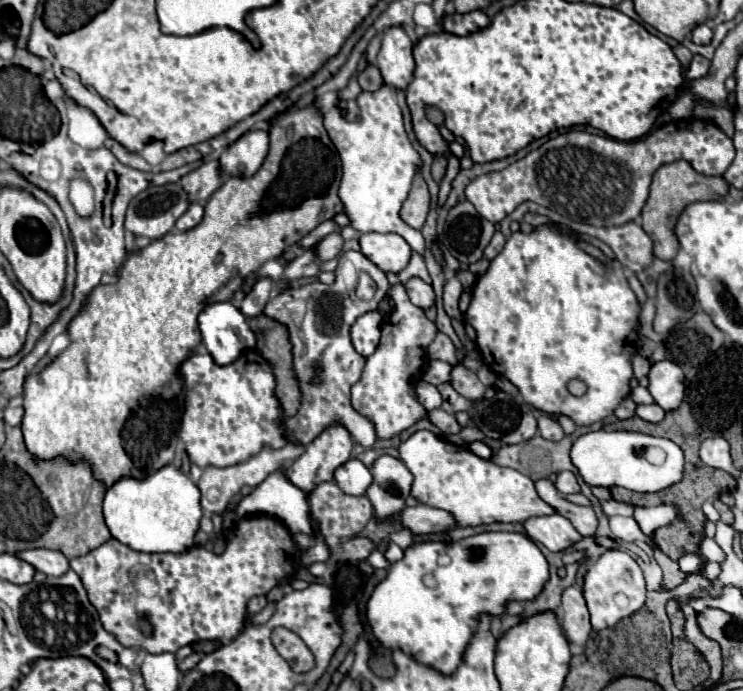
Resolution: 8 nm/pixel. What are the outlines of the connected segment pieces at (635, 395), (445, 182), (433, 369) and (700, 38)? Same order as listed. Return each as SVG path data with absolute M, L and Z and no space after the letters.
M636 387L636 389L632 389L632 401L636 403L636 405L650 405L650 403L654 403L654 399L652 399L652 395L650 395L650 391L646 389L646 387Z
M450 167L446 169L446 177L442 179L442 183L440 183L440 205L444 203L444 199L446 199L446 195L450 193L450 183L454 181L454 177L456 177L456 173L458 173L458 169L456 171L450 171Z
M428 361L426 369L422 373L422 379L426 383L432 383L432 385L450 383L450 371L452 371L452 365L450 363L444 363L444 361Z
M698 25L694 31L692 31L692 41L696 45L708 45L712 39L712 31L706 27L706 25Z

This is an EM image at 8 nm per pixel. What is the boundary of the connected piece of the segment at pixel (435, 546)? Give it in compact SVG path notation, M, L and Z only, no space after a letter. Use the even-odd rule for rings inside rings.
M498 531L498 533L472 535L472 537L466 537L466 539L460 539L460 541L450 541L450 543L442 543L442 541L412 543L408 549L404 549L404 557L400 561L392 563L388 567L388 575L376 585L374 593L370 595L370 599L366 603L366 619L370 623L370 629L372 629L374 637L376 637L376 641L382 647L386 647L390 651L400 649L406 655L410 655L414 661L418 661L418 663L422 663L426 667L434 667L442 675L452 675L458 669L458 665L462 663L462 659L464 659L464 651L466 651L466 647L470 643L470 637L478 631L478 619L480 619L480 615L486 613L486 615L492 615L492 617L502 617L506 613L506 603L508 601L530 601L530 599L534 599L542 591L542 587L544 587L546 581L548 581L548 561L542 555L542 551L536 547L536 543L532 539L528 539L526 535L522 535L522 533L504 533L504 531ZM426 577L432 577L434 583L428 585Z

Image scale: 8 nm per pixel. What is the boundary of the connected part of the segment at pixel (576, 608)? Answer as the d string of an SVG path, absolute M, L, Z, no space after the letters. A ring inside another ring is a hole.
M568 587L562 593L562 631L570 645L584 647L590 637L590 615L586 609L586 601L576 587Z

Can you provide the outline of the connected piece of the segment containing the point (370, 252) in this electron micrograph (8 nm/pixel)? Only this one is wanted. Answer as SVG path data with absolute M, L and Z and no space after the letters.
M364 233L358 243L360 251L384 273L400 273L412 255L410 245L394 233Z

